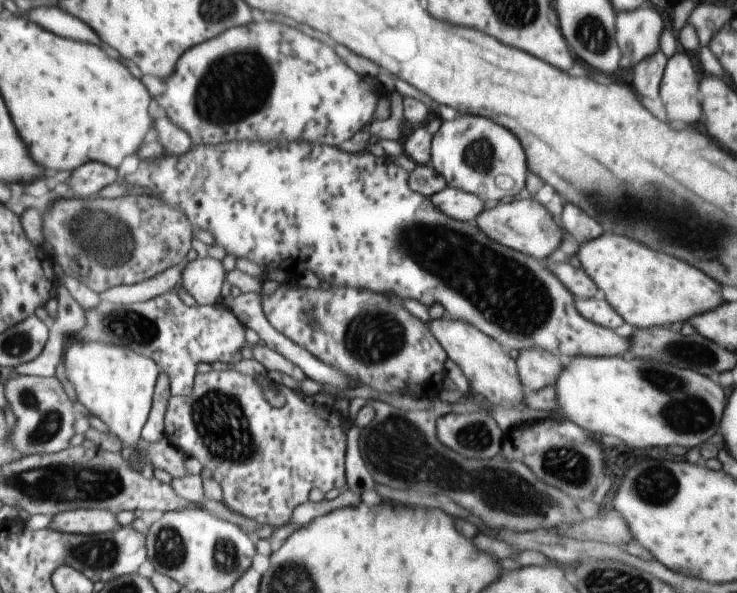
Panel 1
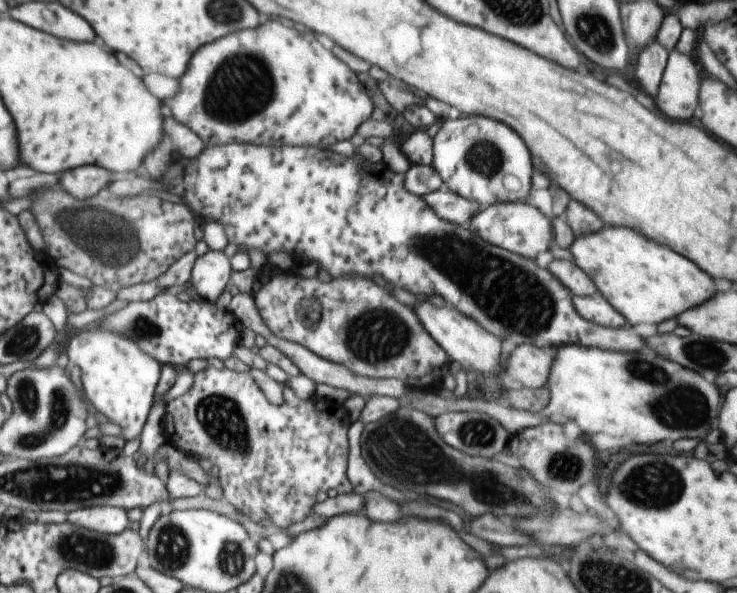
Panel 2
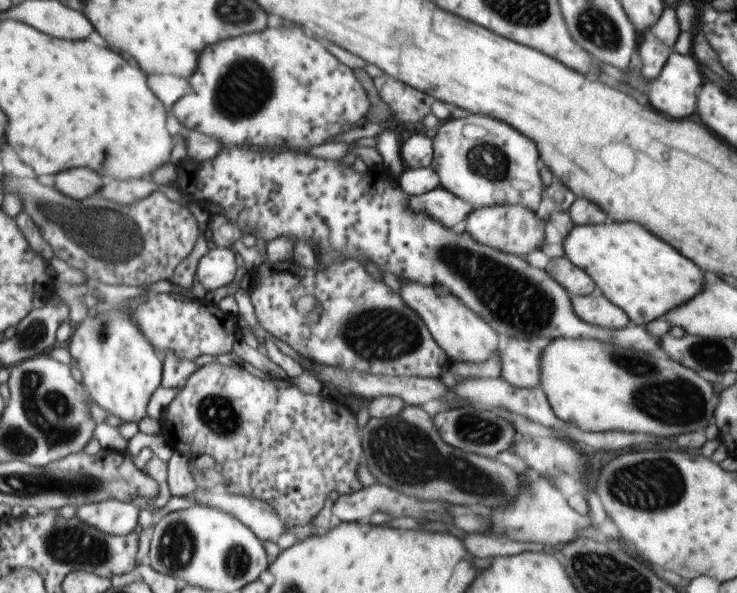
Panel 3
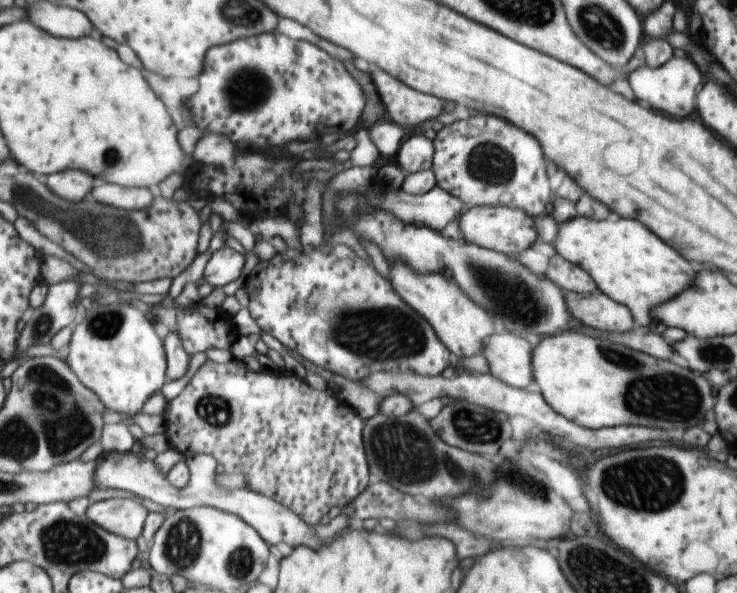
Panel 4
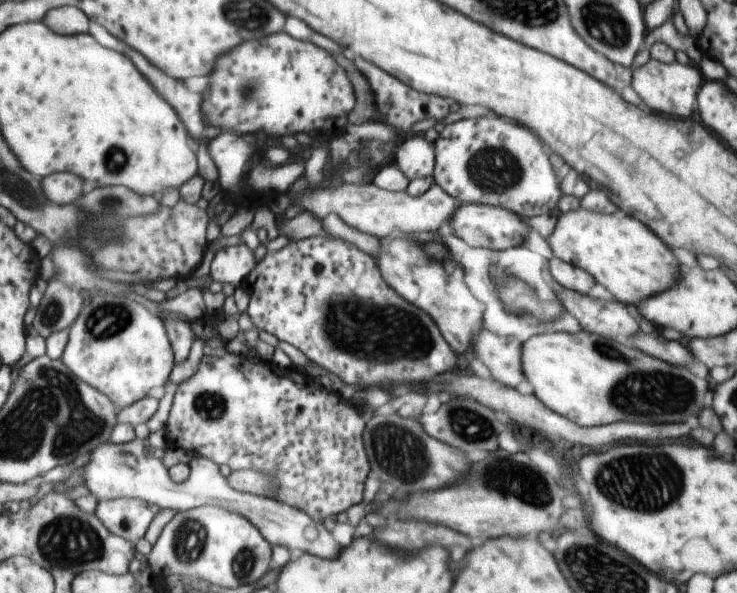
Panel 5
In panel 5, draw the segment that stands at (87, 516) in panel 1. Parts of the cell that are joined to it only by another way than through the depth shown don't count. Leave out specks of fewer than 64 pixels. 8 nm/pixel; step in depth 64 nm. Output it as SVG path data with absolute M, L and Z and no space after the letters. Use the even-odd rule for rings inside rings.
M115 498L99 500L93 514L97 514L97 518L104 522L113 534L122 535L136 543L147 534L151 522L155 520L155 514L159 514L161 509L156 504L137 498Z

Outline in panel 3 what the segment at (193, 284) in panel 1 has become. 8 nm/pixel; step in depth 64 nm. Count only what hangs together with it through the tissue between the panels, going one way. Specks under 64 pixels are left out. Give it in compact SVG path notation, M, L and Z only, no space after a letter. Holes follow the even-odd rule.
M229 248L208 249L198 260L196 280L206 291L229 284L237 270L235 254Z

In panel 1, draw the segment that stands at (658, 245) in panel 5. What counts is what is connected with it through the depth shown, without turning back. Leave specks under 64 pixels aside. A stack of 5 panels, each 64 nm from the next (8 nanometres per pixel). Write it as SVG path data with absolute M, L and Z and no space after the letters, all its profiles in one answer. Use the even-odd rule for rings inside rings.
M604 233L579 245L575 252L581 268L598 288L600 296L629 326L638 329L667 327L717 308L721 288L693 266L649 250L617 233Z

